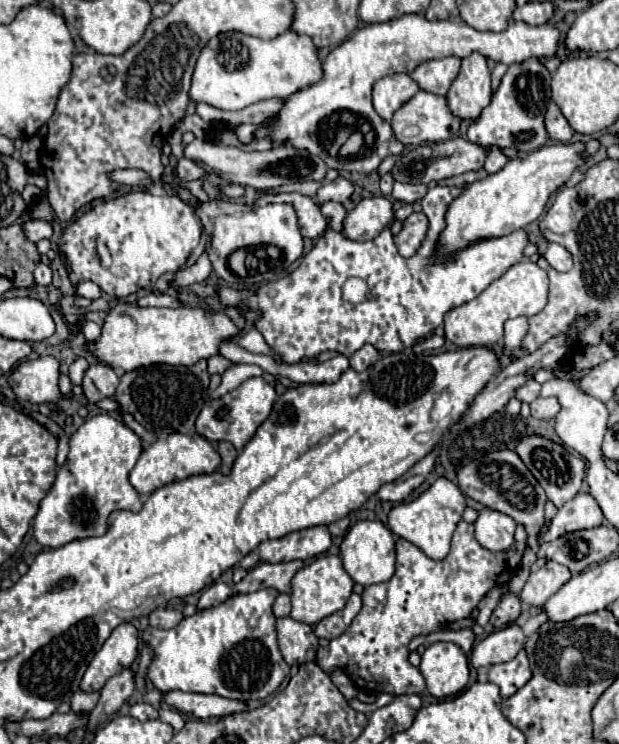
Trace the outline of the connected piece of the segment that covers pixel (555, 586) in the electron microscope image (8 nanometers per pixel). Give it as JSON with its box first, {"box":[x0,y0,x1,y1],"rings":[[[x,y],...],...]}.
{"box":[519,560,571,606],"rings":[[[547,560],[547,564],[535,572],[531,572],[525,588],[521,590],[519,598],[531,606],[545,606],[545,602],[565,584],[571,580],[569,568]]]}

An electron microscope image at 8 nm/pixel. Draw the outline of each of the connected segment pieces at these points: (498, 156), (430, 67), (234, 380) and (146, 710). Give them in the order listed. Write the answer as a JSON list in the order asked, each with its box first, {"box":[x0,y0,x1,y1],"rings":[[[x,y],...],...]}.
[{"box":[483,144,507,174],"rings":[[[491,144],[491,146],[483,146],[485,148],[485,152],[487,152],[487,158],[485,158],[485,170],[489,172],[489,174],[493,174],[493,172],[499,172],[505,164],[507,164],[507,156],[503,154],[503,148],[501,146],[495,146],[495,144]]]},{"box":[411,56,461,96],"rings":[[[449,56],[449,58],[427,60],[419,64],[411,76],[421,90],[445,96],[451,82],[457,78],[459,70],[461,70],[461,58]]]},{"box":[210,364,263,399],"rings":[[[237,364],[237,366],[231,366],[225,374],[223,374],[223,382],[221,386],[210,393],[210,399],[217,399],[227,394],[229,390],[237,388],[241,382],[245,382],[247,378],[253,378],[253,376],[261,376],[263,370],[259,366],[249,366],[249,364]]]},{"box":[127,702,159,720],"rings":[[[135,702],[135,704],[131,704],[129,708],[127,708],[127,714],[131,714],[133,718],[137,718],[137,720],[151,720],[151,718],[159,718],[159,712],[151,706],[151,704],[147,704],[147,702]]]}]

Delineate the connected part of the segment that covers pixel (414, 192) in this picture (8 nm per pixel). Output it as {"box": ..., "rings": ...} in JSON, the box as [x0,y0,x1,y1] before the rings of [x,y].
{"box":[392,181,425,204],"rings":[[[398,181],[395,182],[392,190],[392,197],[395,200],[409,204],[421,200],[423,194],[425,194],[425,186],[415,186],[415,184]]]}

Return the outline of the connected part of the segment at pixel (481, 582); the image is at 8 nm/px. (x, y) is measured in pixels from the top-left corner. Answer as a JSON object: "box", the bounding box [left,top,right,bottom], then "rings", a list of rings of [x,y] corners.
{"box":[317,522,525,696],"rings":[[[459,522],[457,530],[453,534],[453,542],[451,542],[451,552],[447,558],[443,560],[431,560],[429,556],[425,556],[417,546],[413,546],[411,542],[397,538],[397,570],[393,574],[391,580],[381,582],[381,584],[373,584],[367,586],[365,592],[361,594],[363,598],[363,608],[361,612],[353,618],[351,626],[337,638],[329,640],[327,646],[321,646],[317,650],[317,664],[329,674],[333,668],[343,670],[351,682],[363,690],[363,692],[373,692],[373,694],[391,694],[391,696],[401,696],[401,694],[423,694],[425,692],[425,678],[421,676],[419,668],[411,666],[407,656],[409,656],[409,642],[415,636],[427,636],[431,632],[441,632],[447,630],[449,624],[457,622],[457,620],[465,620],[471,616],[473,608],[477,608],[477,604],[481,602],[481,598],[495,586],[505,584],[511,580],[511,576],[517,572],[521,554],[523,554],[523,546],[525,542],[519,542],[513,552],[489,552],[487,548],[483,548],[475,536],[473,536],[473,528],[467,522]]]}

